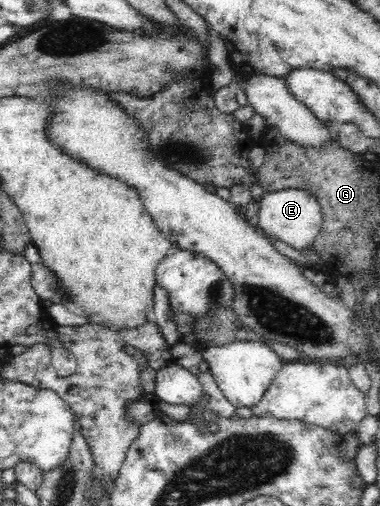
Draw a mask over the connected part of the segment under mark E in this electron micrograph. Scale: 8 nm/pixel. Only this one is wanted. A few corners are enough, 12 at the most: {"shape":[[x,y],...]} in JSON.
{"shape":[[296,188],[265,192],[266,233],[302,251],[322,226],[316,196]]}

